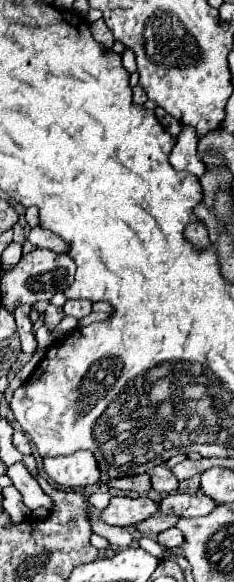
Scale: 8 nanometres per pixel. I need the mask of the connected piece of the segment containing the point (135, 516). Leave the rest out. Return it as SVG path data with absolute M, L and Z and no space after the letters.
M115 496L111 504L103 510L103 522L111 526L133 526L139 524L159 512L159 504L151 498L129 498L129 496Z

